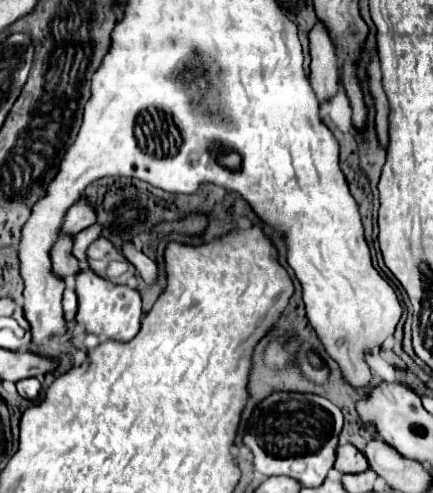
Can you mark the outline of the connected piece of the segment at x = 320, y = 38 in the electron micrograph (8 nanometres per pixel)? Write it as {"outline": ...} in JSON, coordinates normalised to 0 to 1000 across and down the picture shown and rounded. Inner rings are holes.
{"outline":[[[746,49],[723,53],[723,65],[714,65],[714,85],[718,85],[714,166],[737,211],[751,211],[783,191],[778,110]]]}

